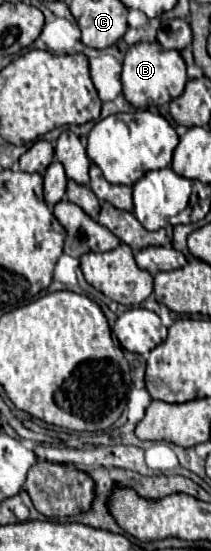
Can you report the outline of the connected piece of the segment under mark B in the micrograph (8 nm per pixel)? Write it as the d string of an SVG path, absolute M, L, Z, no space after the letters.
M136 43L128 49L122 71L122 93L126 101L136 109L160 107L162 103L176 99L182 95L186 83L186 63L178 51L168 51L160 43Z

